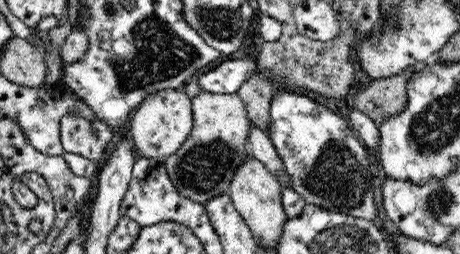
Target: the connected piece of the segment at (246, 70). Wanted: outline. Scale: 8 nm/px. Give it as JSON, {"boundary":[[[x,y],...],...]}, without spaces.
{"boundary":[[[254,56],[228,59],[220,66],[200,76],[199,84],[202,91],[212,94],[232,94],[244,85],[257,70],[257,59]]]}

